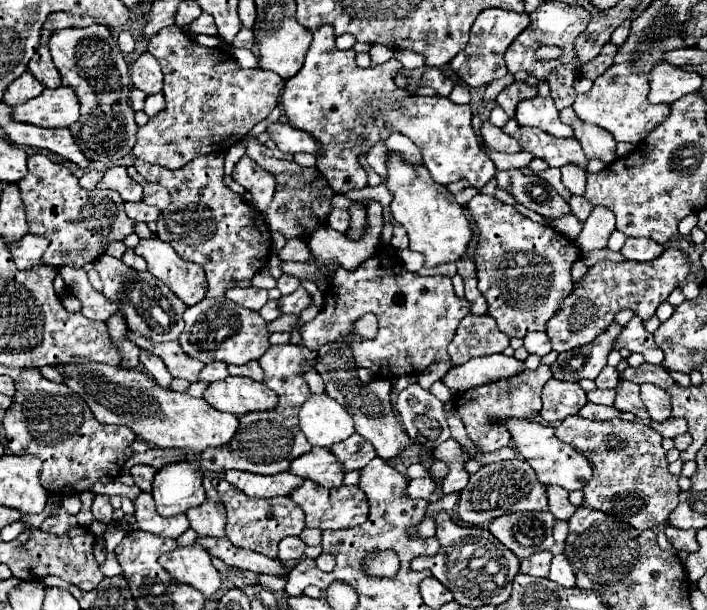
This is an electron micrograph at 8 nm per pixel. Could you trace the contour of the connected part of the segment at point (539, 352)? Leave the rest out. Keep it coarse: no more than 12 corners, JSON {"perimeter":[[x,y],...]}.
{"perimeter":[[546,332],[524,336],[524,348],[536,356],[552,350]]}

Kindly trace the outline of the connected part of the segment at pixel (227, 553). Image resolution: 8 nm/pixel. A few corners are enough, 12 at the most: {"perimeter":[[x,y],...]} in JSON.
{"perimeter":[[198,538],[228,566],[258,574],[288,574],[280,560],[234,548],[226,538]]}

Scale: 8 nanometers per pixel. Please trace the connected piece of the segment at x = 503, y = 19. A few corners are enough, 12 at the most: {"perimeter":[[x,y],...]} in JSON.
{"perimeter":[[480,12],[466,48],[448,64],[472,88],[508,74],[504,52],[526,12]]}

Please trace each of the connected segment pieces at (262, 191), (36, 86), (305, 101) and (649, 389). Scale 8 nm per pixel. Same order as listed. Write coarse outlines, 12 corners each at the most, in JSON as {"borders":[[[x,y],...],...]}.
{"borders":[[[238,160],[232,178],[252,194],[264,212],[276,190],[276,178],[252,162]],[[24,72],[4,90],[4,102],[20,106],[36,98],[44,84]],[[320,26],[282,108],[320,144],[334,192],[366,186],[358,154],[406,134],[438,184],[496,166],[468,104],[358,68]],[[654,384],[640,386],[650,420],[670,418],[670,396]]]}

